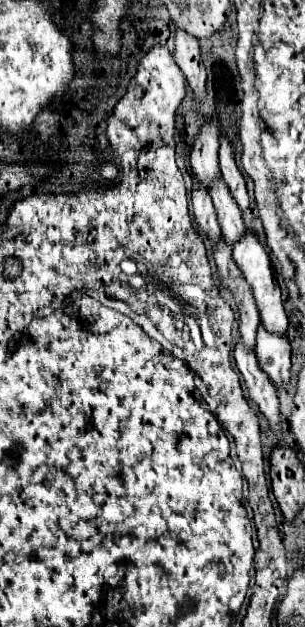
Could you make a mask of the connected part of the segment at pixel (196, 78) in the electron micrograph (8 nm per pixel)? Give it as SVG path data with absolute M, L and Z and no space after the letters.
M176 29L176 47L174 47L174 59L184 71L184 77L194 91L196 99L200 101L206 93L206 67L200 57L200 45L198 39L186 33L184 29Z

